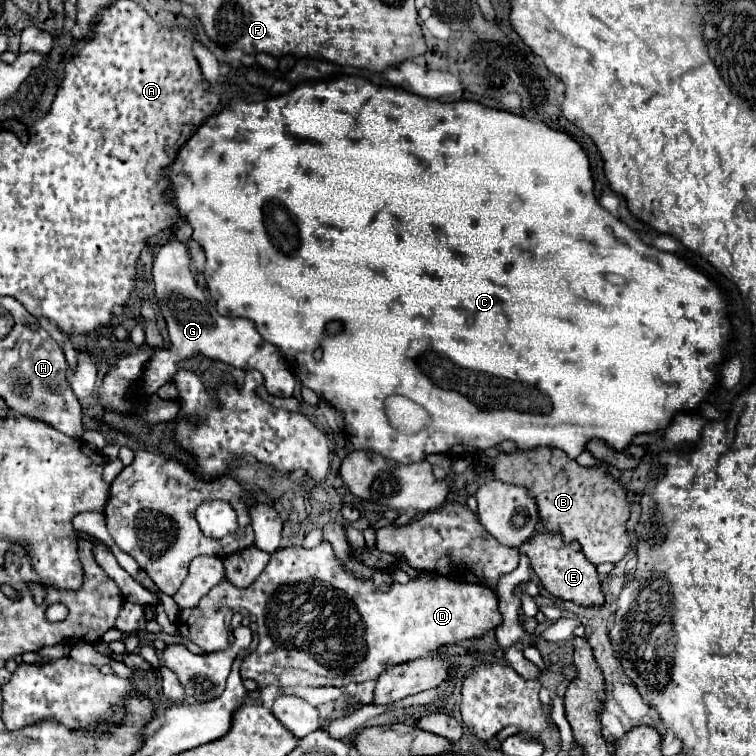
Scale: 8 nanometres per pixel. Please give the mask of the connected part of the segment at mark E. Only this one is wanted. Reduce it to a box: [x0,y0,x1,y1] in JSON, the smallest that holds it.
[519,534,605,606]

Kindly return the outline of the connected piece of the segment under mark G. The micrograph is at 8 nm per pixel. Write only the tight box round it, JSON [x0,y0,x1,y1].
[139,240,295,398]

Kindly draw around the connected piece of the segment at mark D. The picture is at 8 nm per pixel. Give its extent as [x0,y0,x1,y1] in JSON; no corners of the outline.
[175,542,503,686]

